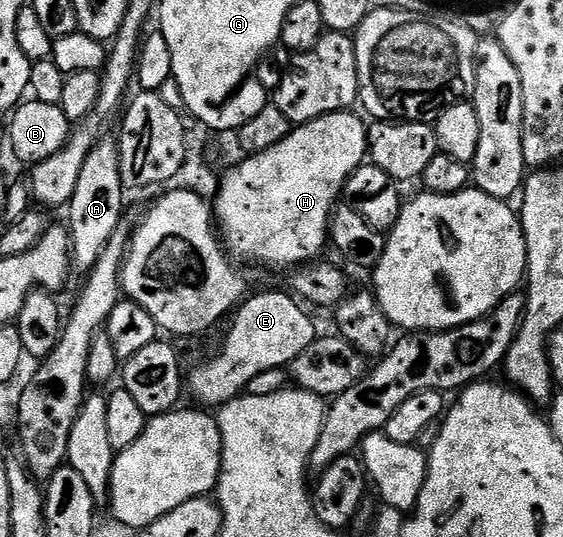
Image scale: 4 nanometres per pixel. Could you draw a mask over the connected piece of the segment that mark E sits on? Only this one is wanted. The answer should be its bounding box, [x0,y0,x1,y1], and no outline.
[189,293,317,407]

